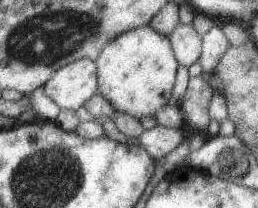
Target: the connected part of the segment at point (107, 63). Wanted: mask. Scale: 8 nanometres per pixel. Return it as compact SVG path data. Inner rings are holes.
M148 25L133 28L104 45L94 62L98 83L96 93L109 101L115 112L126 113L139 120L140 117L153 118L158 109L167 106L167 100L171 96L171 87L175 81L175 69L178 66L168 37L159 35Z

